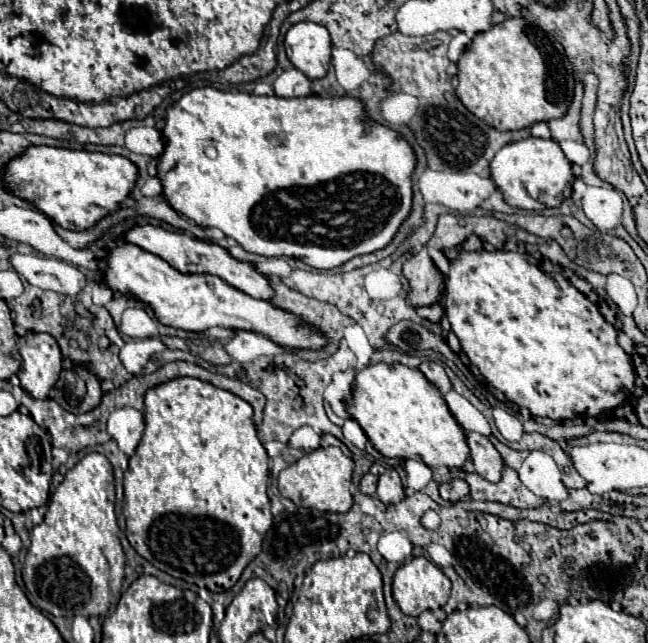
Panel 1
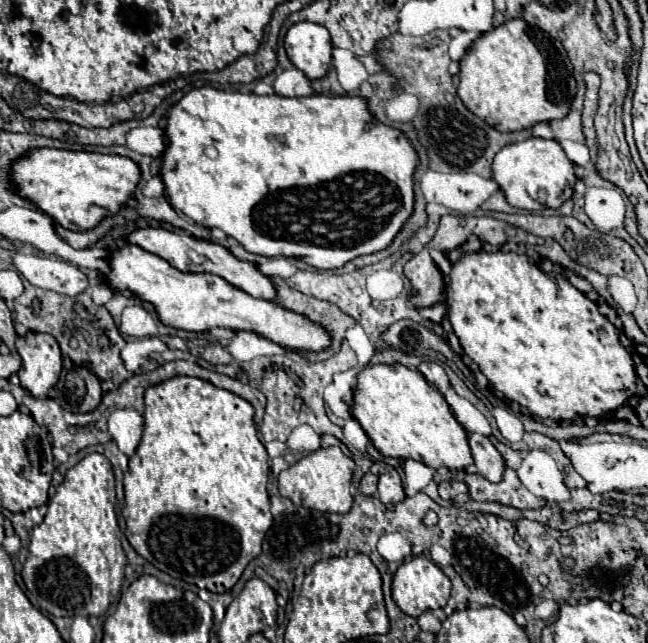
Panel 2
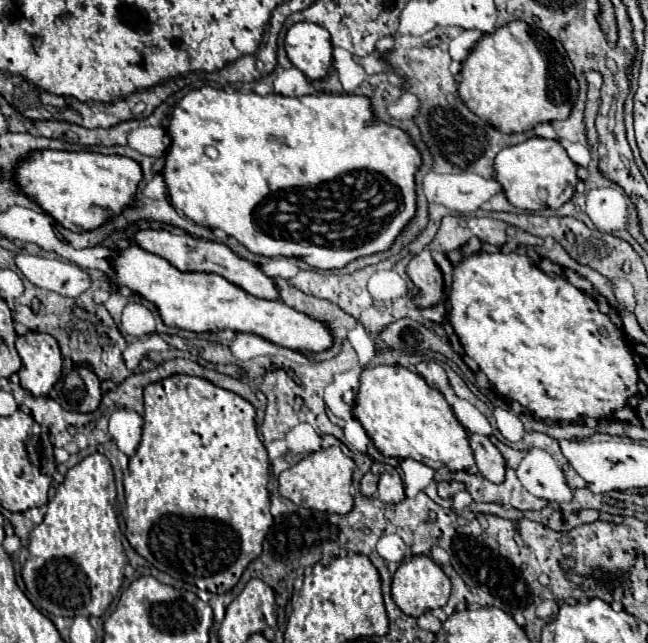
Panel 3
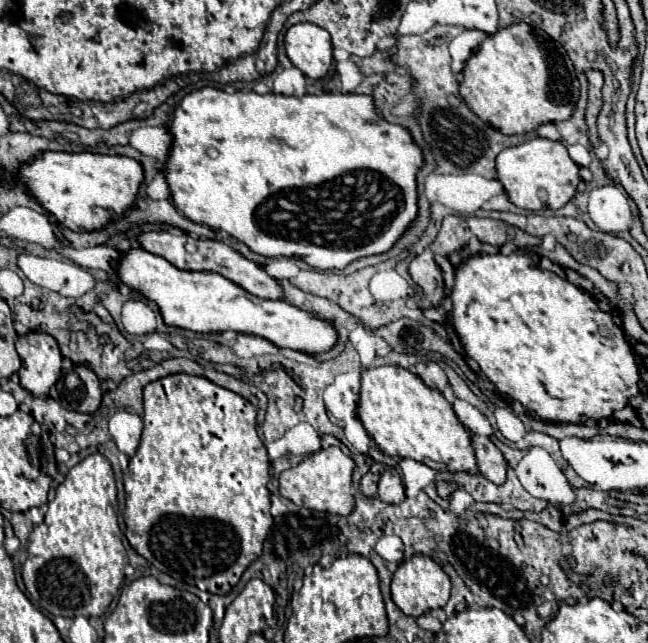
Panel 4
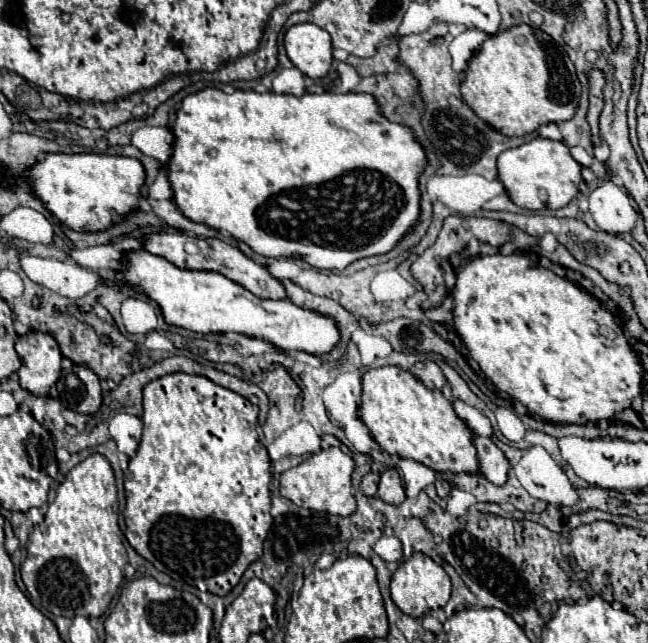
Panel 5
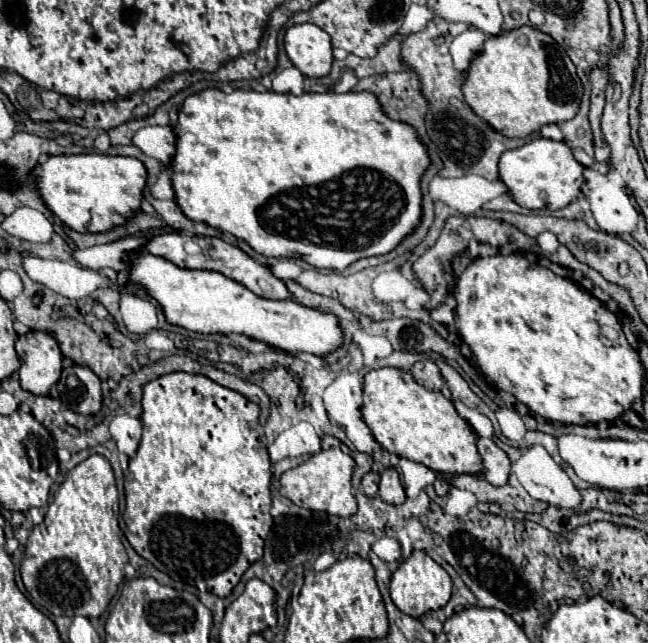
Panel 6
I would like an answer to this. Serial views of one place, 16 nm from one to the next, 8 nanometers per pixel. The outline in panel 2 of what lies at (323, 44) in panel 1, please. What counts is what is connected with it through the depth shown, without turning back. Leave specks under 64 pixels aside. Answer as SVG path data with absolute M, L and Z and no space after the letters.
M314 22L294 24L284 40L290 62L310 80L324 78L332 62L332 42L324 26Z

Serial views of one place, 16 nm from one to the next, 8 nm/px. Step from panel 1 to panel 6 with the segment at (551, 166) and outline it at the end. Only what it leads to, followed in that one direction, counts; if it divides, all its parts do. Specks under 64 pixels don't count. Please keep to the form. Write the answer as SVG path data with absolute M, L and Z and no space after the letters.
M534 138L520 148L502 152L498 160L500 180L506 184L508 194L516 200L516 204L528 210L558 210L570 204L580 194L580 186L584 184L582 170L584 166L572 156L568 144L546 138Z

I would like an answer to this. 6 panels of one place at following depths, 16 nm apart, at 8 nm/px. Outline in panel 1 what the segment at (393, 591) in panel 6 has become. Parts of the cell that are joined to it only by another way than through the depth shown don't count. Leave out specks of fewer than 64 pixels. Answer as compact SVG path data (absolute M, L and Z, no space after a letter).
M412 558L396 570L392 594L404 614L420 616L424 610L436 610L448 602L450 580L432 560Z

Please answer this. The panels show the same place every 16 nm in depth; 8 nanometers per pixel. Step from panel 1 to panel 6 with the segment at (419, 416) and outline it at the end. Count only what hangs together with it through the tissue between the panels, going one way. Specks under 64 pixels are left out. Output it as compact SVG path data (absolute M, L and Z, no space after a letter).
M392 366L370 370L364 376L360 412L376 442L390 454L420 462L434 472L478 474L482 470L476 434L458 416L454 404L440 390L426 390L416 384L410 372Z

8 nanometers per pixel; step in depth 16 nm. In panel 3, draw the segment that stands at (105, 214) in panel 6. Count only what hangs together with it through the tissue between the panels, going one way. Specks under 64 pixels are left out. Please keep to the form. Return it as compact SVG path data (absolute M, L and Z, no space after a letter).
M34 150L28 158L20 160L14 166L14 180L20 186L22 194L50 214L60 226L72 232L84 232L98 228L110 216L116 216L134 200L138 182L142 180L140 166L126 156L106 156L98 152L66 152L66 150Z

